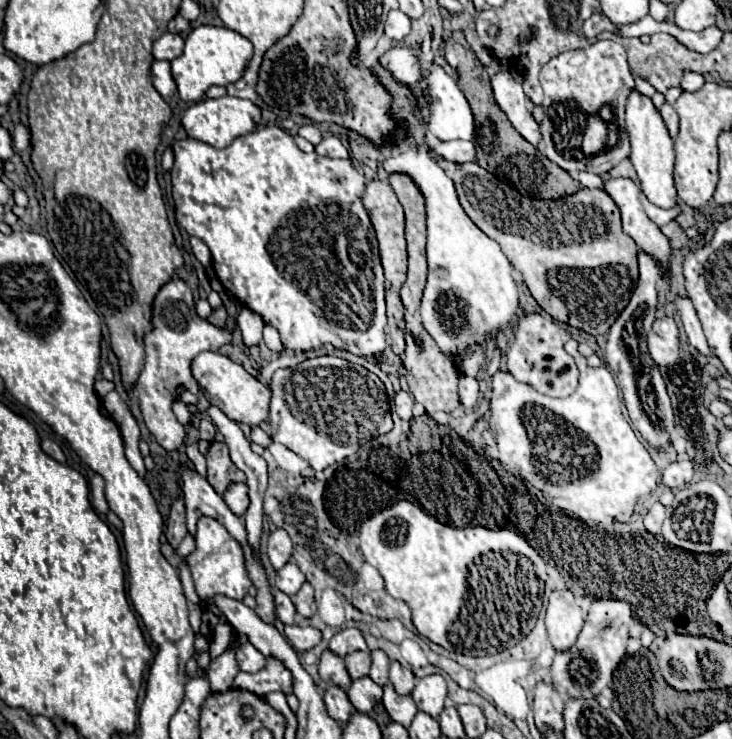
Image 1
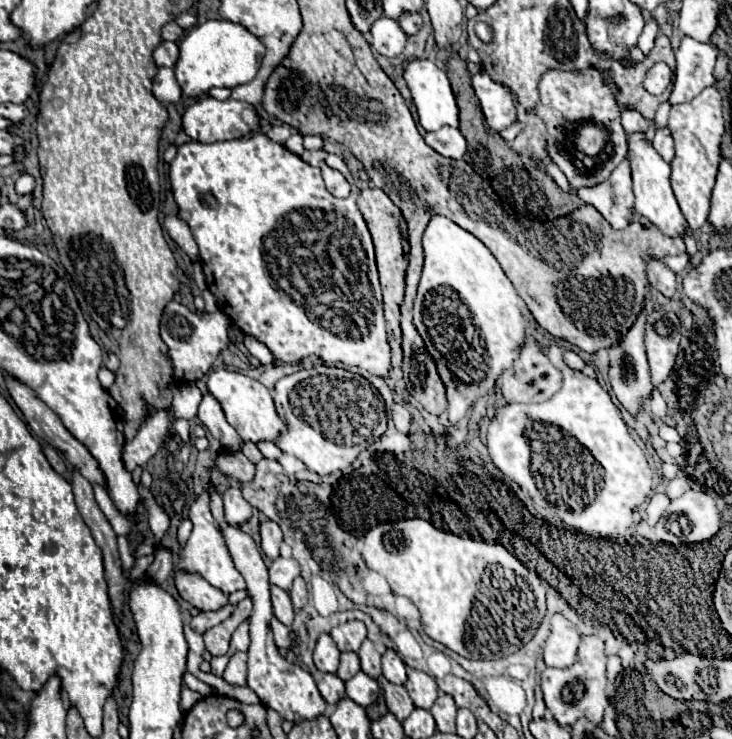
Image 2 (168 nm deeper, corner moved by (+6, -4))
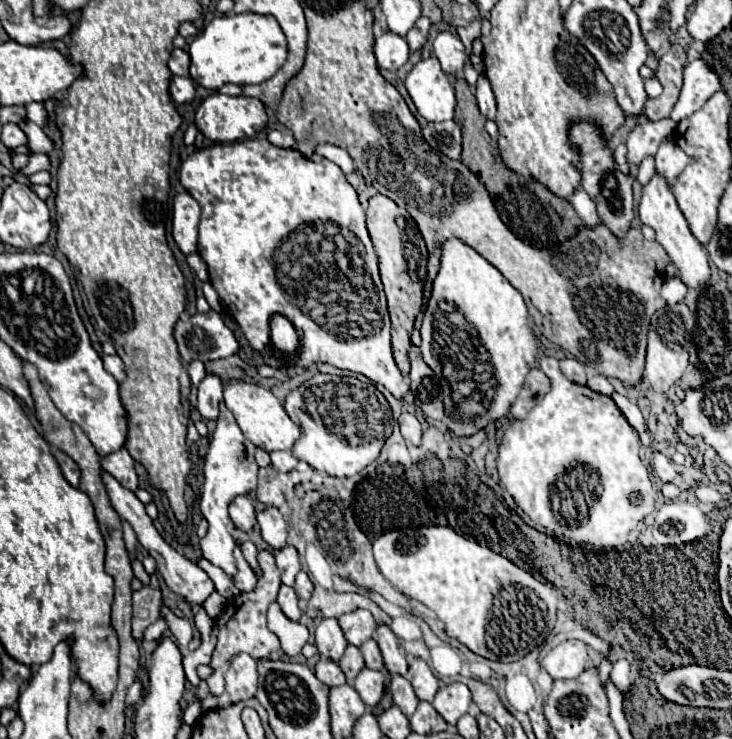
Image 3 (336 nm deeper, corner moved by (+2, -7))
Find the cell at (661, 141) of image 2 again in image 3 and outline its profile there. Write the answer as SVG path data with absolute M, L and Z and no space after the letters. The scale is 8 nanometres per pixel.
M673 141L661 143L659 151L655 153L655 169L667 177L669 185L673 185L673 181L685 169L687 163L689 163L689 157Z

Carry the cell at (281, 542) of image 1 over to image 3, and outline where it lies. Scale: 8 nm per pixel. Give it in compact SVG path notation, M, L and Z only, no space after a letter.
M267 507L257 515L259 527L261 527L261 537L271 549L283 549L287 547L287 523L281 517L279 509Z

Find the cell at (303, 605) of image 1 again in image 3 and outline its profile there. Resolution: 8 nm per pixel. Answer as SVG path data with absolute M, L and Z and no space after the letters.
M299 571L299 575L297 575L295 593L297 593L299 599L303 599L303 601L307 601L307 599L313 595L313 583L309 581L309 577L307 577L305 571Z

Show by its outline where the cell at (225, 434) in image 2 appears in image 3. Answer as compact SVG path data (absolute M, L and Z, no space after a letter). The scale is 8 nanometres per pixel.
M207 375L197 389L197 411L205 421L217 421L219 417L219 405L223 401L223 383L215 375Z

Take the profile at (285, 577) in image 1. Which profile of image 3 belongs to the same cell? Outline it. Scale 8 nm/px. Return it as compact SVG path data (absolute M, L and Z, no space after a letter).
M285 547L285 549L281 549L281 551L275 551L273 555L275 555L277 569L279 569L279 573L281 573L283 585L293 587L293 585L295 585L295 577L297 577L297 573L301 571L301 563L299 563L297 549L295 549L295 547Z

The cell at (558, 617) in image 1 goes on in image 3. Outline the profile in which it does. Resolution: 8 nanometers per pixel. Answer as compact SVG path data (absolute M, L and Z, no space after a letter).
M567 639L545 655L543 667L553 679L575 679L587 667L587 645L577 639Z

